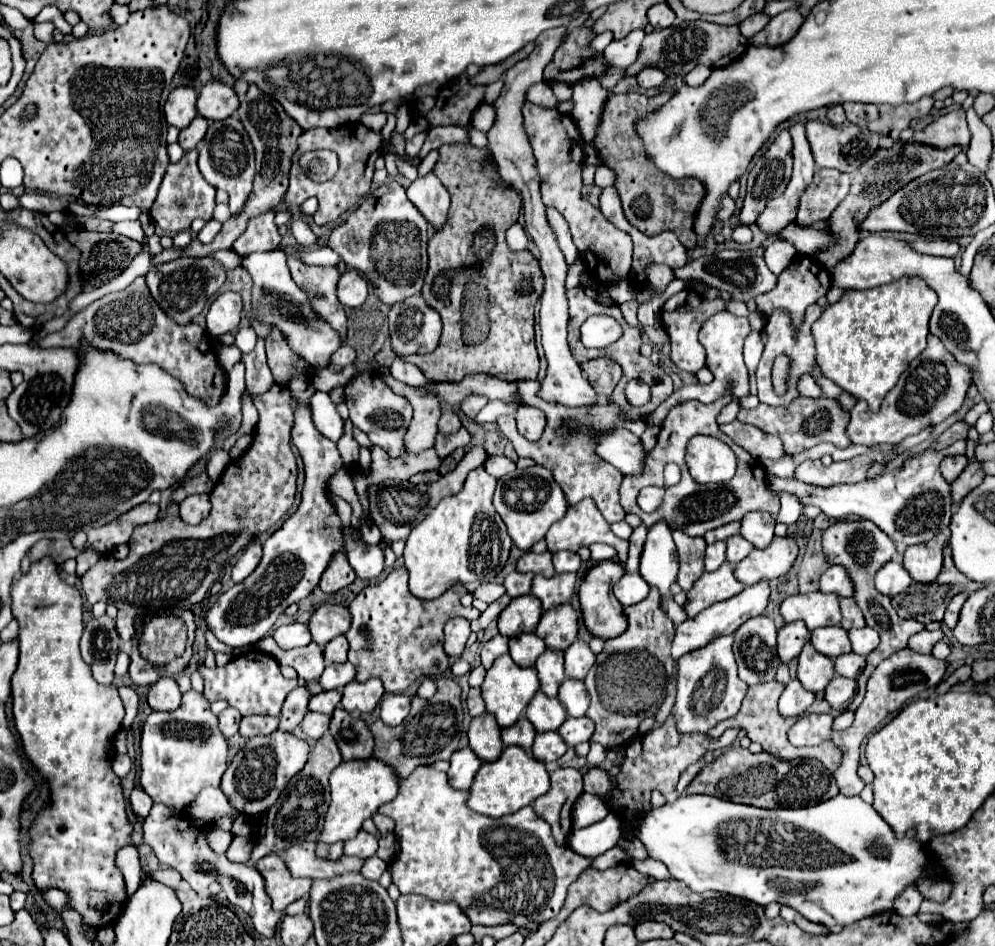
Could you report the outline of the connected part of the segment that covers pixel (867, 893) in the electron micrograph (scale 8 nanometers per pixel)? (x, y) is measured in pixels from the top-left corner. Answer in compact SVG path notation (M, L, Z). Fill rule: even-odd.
M686 795L662 807L650 805L630 833L642 841L650 859L662 861L672 879L684 881L694 893L720 891L764 907L778 901L826 927L844 927L888 911L896 893L906 885L918 877L934 877L934 867L924 853L924 845L912 839L912 833L896 839L874 807L860 797L836 795L820 805L802 809L758 809L708 795Z

